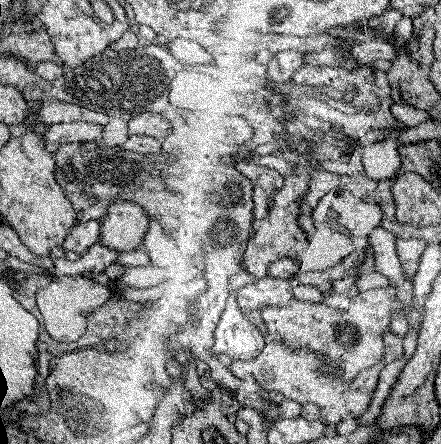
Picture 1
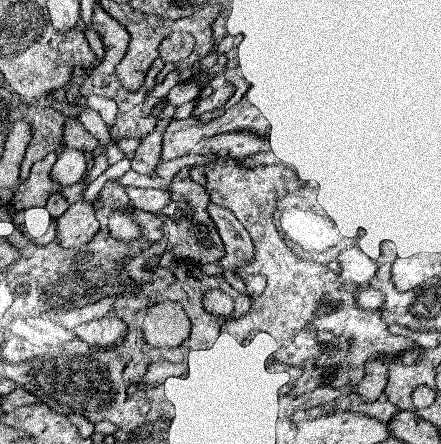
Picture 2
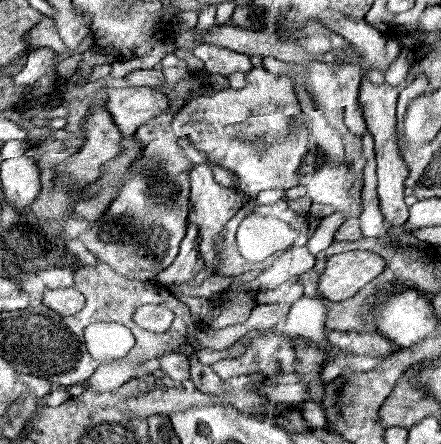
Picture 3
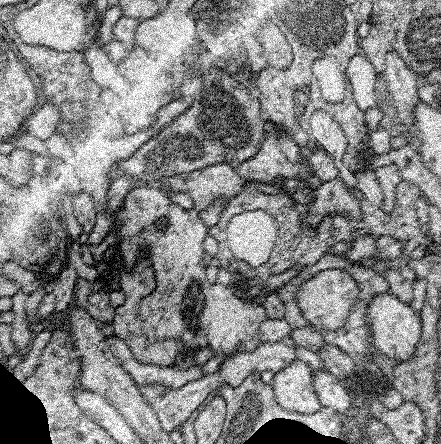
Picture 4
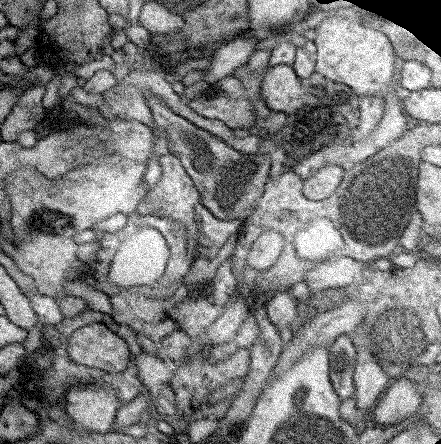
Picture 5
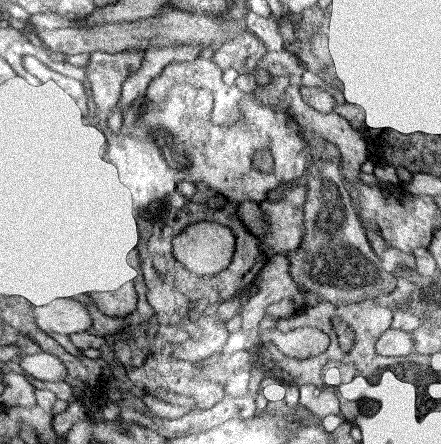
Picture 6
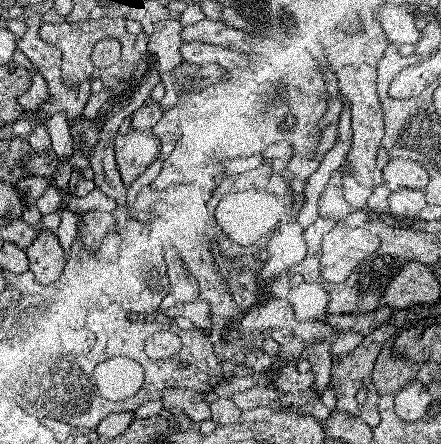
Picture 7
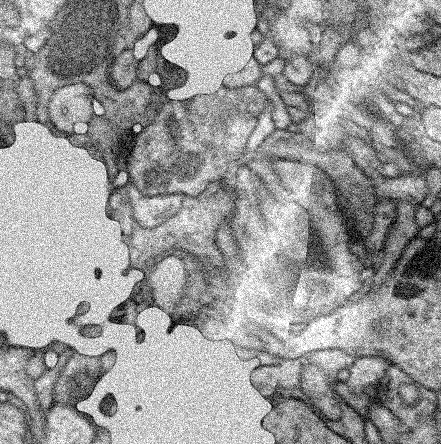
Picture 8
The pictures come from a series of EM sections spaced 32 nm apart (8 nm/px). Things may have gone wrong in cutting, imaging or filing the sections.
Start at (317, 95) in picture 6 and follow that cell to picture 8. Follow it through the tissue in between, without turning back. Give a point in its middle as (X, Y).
(362, 152)

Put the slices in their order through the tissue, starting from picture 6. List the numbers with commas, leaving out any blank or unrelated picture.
6, 4, 5, 3, 1, 7, 8, 2

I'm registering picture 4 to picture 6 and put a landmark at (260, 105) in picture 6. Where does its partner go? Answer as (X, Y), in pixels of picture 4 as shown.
(122, 256)

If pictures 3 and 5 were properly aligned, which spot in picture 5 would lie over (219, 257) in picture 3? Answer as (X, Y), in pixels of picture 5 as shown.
(185, 249)

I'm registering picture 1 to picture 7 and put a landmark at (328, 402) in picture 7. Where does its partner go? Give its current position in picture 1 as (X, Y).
(403, 25)

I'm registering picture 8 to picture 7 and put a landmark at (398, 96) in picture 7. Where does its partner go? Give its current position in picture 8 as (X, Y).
(302, 369)

